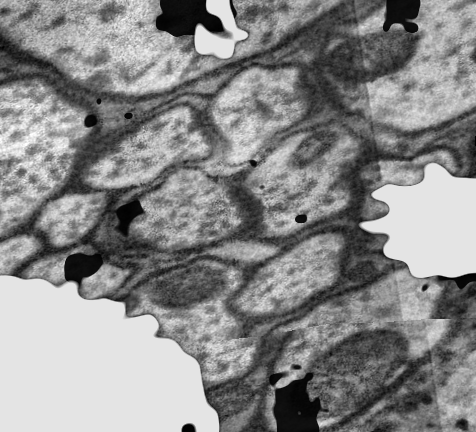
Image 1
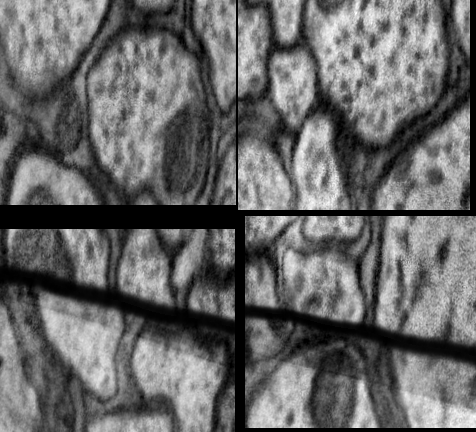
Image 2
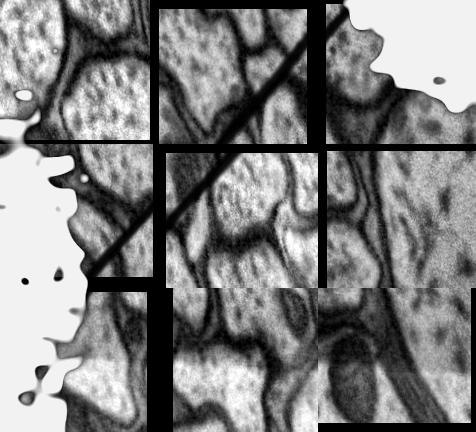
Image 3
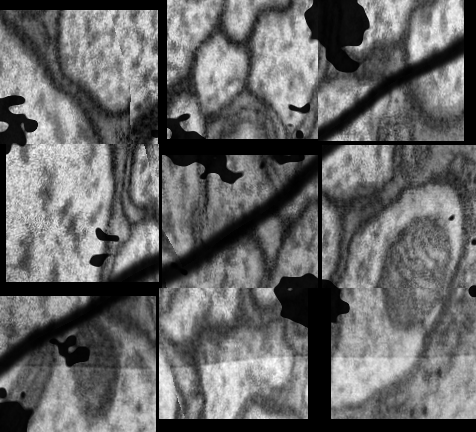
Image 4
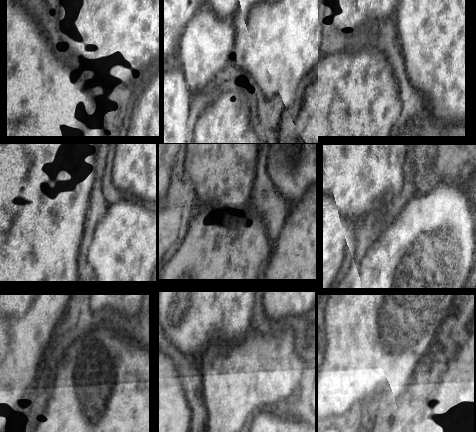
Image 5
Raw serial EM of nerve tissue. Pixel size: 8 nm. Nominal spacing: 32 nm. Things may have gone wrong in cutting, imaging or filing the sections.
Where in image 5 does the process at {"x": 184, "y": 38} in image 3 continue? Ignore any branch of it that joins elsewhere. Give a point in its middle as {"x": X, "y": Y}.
{"x": 281, "y": 41}

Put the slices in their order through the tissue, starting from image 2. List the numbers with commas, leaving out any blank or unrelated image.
2, 3, 1, 4, 5

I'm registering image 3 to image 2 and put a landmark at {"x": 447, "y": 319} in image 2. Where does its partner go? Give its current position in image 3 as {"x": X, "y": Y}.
{"x": 463, "y": 257}

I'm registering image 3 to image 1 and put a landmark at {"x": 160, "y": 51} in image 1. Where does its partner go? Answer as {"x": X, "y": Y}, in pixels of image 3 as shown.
{"x": 417, "y": 187}

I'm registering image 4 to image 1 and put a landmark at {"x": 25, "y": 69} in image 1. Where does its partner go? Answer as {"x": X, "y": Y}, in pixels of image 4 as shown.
{"x": 51, "y": 58}

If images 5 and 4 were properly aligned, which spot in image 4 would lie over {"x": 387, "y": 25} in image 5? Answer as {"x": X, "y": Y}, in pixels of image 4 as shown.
{"x": 396, "y": 50}

